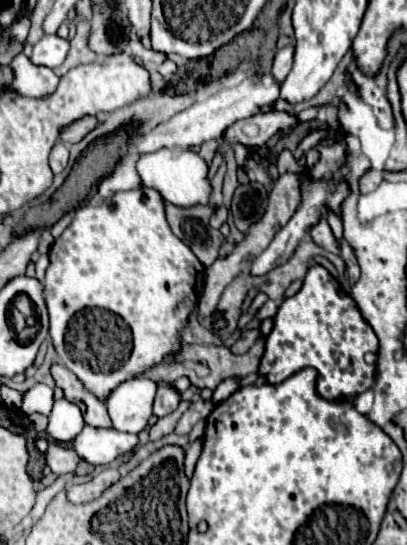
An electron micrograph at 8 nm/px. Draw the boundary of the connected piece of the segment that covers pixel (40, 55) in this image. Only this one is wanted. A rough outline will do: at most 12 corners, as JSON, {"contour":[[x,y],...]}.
{"contour":[[43,36],[31,54],[35,66],[57,68],[69,52],[69,42]]}

